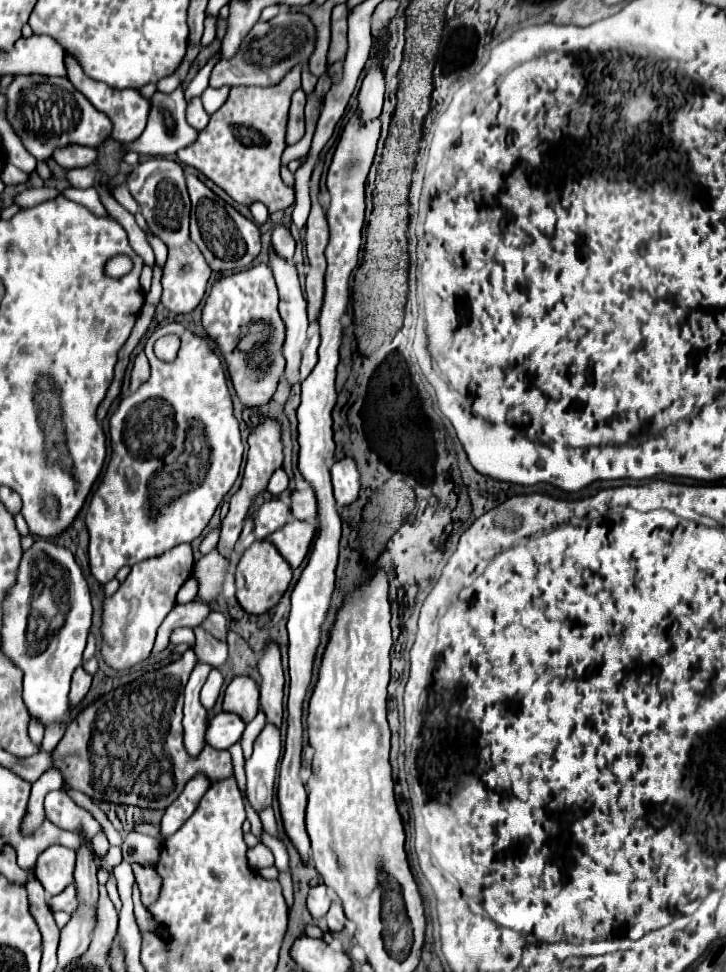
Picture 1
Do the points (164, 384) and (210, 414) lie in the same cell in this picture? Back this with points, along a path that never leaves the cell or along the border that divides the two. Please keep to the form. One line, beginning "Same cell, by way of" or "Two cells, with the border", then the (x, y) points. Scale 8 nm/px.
Same cell, by way of (184, 397)

